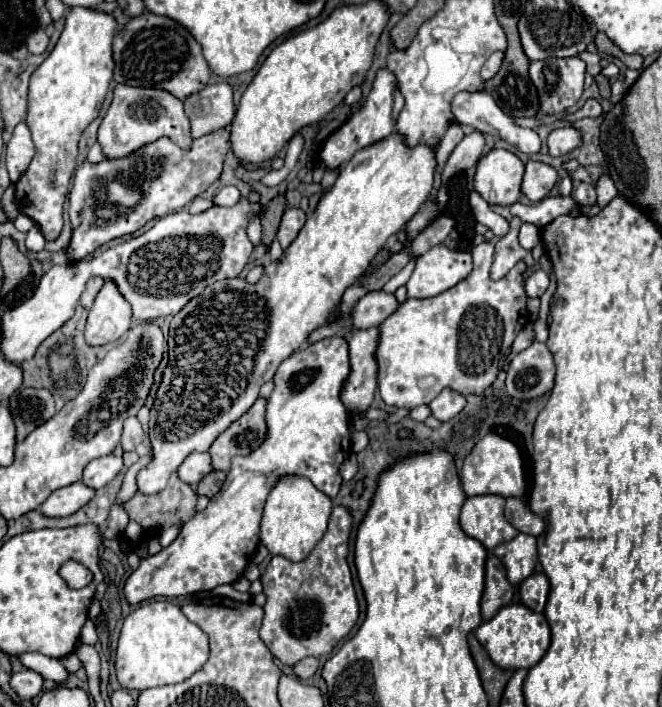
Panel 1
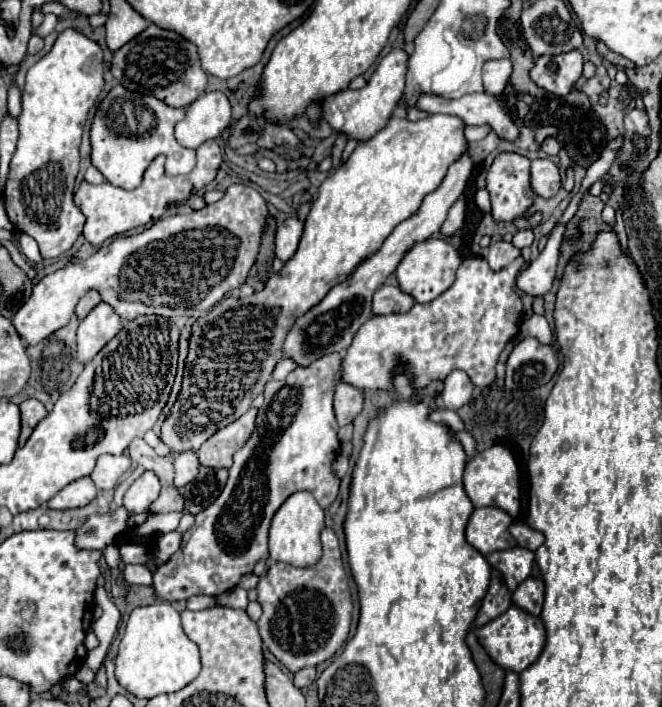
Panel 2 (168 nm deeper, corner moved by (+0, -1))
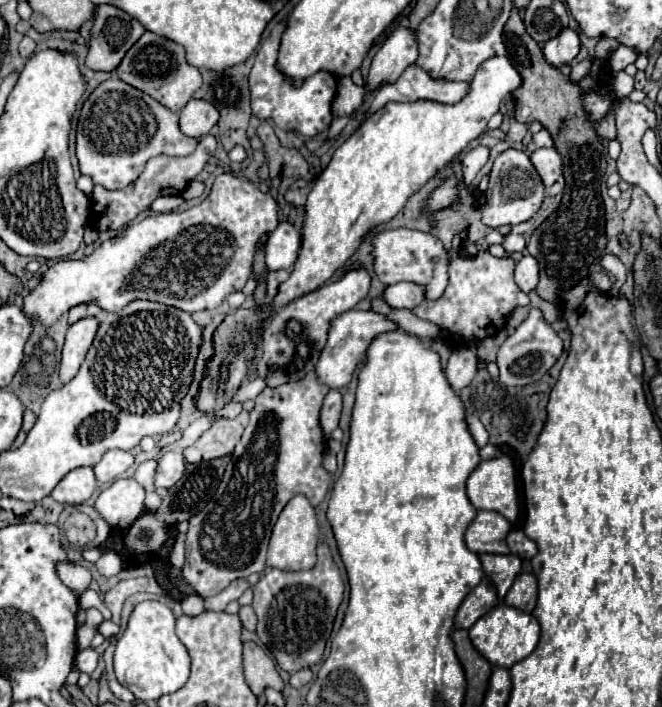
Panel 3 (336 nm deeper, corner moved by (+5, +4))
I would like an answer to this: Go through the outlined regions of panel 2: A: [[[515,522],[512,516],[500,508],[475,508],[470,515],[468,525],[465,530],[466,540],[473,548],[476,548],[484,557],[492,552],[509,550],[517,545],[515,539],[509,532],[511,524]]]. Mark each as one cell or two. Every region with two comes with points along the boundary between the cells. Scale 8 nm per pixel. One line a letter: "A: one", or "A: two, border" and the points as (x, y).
A: one

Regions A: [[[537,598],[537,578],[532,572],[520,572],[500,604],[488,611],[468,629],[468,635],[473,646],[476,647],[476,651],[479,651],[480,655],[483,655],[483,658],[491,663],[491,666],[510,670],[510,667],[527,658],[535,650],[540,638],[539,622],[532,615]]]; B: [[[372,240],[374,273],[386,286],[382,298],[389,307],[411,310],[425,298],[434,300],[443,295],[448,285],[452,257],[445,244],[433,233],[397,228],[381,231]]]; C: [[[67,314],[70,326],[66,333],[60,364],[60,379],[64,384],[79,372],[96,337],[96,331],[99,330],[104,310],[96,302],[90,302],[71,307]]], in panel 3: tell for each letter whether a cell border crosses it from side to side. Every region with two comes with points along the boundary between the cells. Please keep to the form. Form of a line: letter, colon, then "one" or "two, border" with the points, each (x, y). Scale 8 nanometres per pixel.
A: two, border (501, 602), (516, 607), (531, 614)
B: two, border (386, 286), (399, 281), (418, 283), (424, 288), (424, 295), (426, 297)
C: two, border (99, 318), (93, 315), (83, 316), (70, 324)

